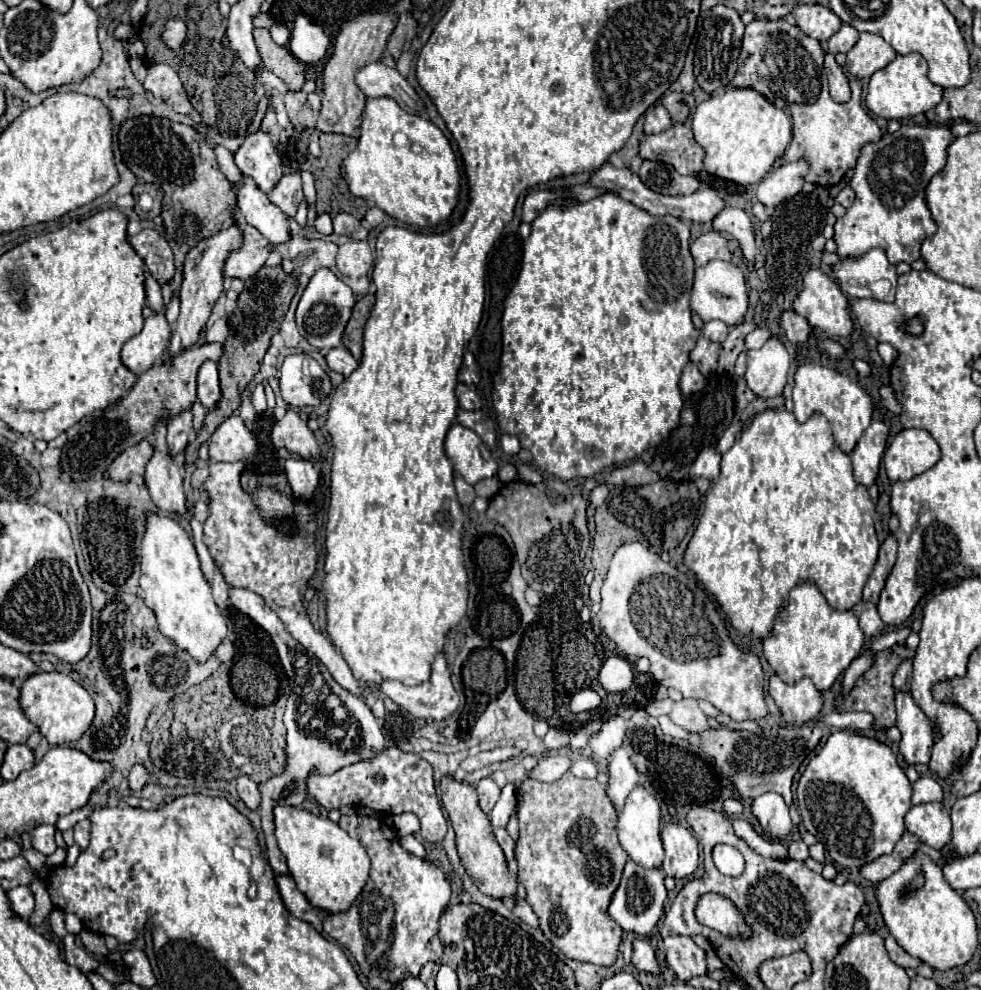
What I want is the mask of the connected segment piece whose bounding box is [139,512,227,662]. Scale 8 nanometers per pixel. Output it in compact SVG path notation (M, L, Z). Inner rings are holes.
M145 512L139 584L145 604L157 616L161 634L171 638L197 662L205 662L227 636L227 624L215 606L209 584L203 578L193 540L181 528L177 518Z

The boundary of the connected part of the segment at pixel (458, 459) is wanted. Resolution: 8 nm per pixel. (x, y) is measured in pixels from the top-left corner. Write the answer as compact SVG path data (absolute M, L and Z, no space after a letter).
M457 422L447 432L445 454L453 462L455 472L469 484L497 476L497 462L493 460L489 448L473 430Z

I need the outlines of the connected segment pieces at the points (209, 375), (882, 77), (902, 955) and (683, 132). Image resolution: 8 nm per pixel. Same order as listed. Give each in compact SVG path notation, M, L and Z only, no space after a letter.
M207 360L199 368L199 376L197 376L197 398L199 398L199 402L207 410L213 410L217 406L217 402L221 400L217 362L213 362L213 360Z
M917 52L897 56L885 68L877 70L869 80L867 96L865 96L867 108L875 116L881 116L887 120L901 120L901 118L909 118L909 116L927 112L927 110L935 108L941 100L943 100L943 88L933 84L927 78L927 62Z
M889 936L889 940L885 942L885 946L887 946L887 952L889 952L889 956L891 956L891 960L893 960L895 964L899 964L899 966L903 966L903 968L917 968L917 966L921 964L921 960L919 960L919 958L913 958L911 954L907 954L907 952L897 944L897 940L895 940L893 936Z
M673 124L661 134L647 136L641 142L641 158L673 164L681 174L699 174L703 170L703 148L695 142L691 126Z

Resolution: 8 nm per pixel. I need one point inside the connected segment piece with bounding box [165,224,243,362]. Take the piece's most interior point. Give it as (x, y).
(202, 284)

